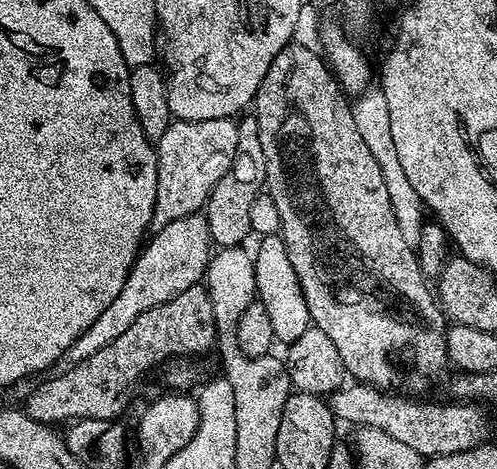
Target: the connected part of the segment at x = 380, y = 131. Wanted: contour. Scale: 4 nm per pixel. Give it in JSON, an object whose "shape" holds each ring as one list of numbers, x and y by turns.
{"shape":[[367,89,357,96,352,103,352,117,356,117,356,130,360,132,361,139,368,144,372,157,376,157,380,173,384,173,384,185,388,189,388,198,392,200,392,213,396,213,396,225,400,225,400,234,407,245,417,248,424,222,424,208,420,201,420,193,412,189,408,176,400,166,396,144,392,141,392,120,388,113,388,100,384,98,381,89]]}

